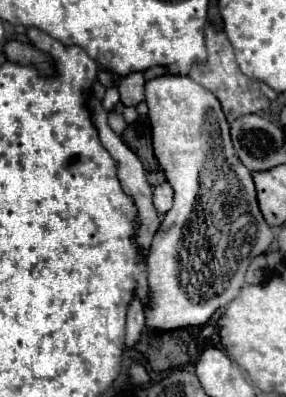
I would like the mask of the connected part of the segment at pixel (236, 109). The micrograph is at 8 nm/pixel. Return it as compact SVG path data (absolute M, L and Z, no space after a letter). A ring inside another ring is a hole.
M212 26L206 28L206 50L208 50L208 60L206 64L196 64L190 70L190 78L194 82L200 82L200 86L208 88L210 92L214 92L224 108L224 114L228 118L228 122L234 122L236 118L244 116L244 114L254 114L254 112L262 112L270 106L270 100L260 92L258 82L244 76L236 64L234 58L234 48L228 42L224 32L216 32Z

